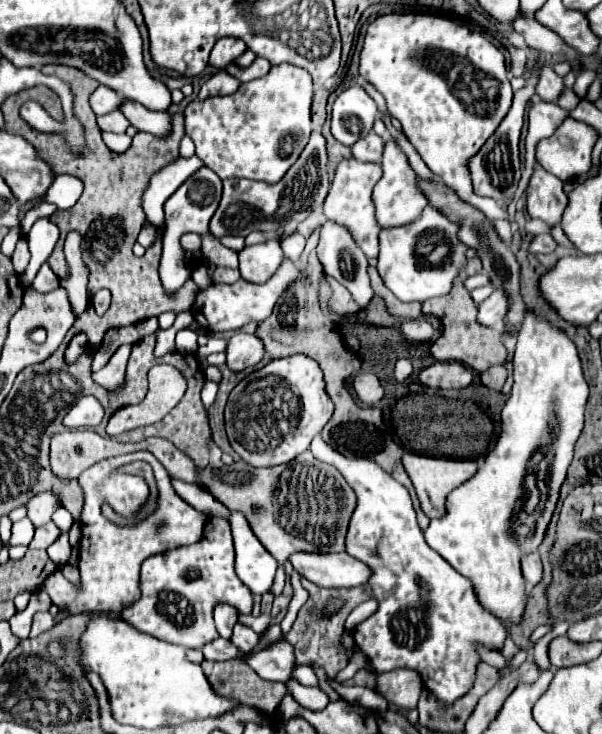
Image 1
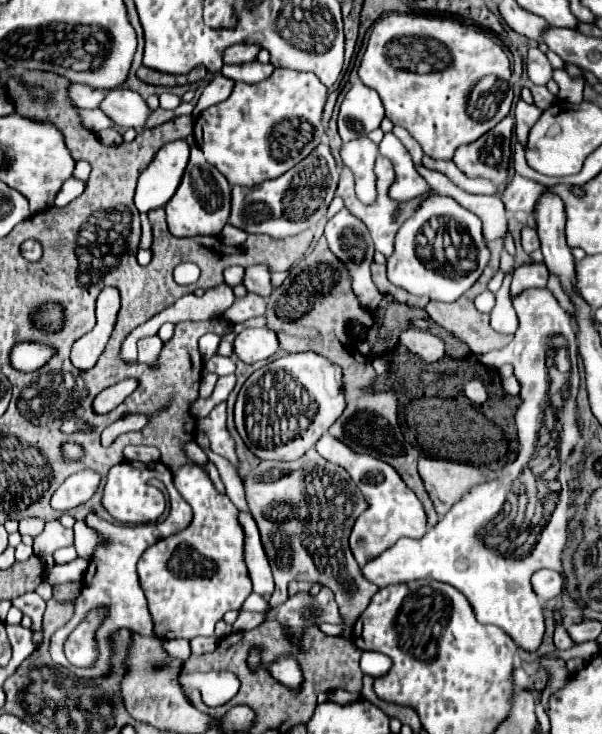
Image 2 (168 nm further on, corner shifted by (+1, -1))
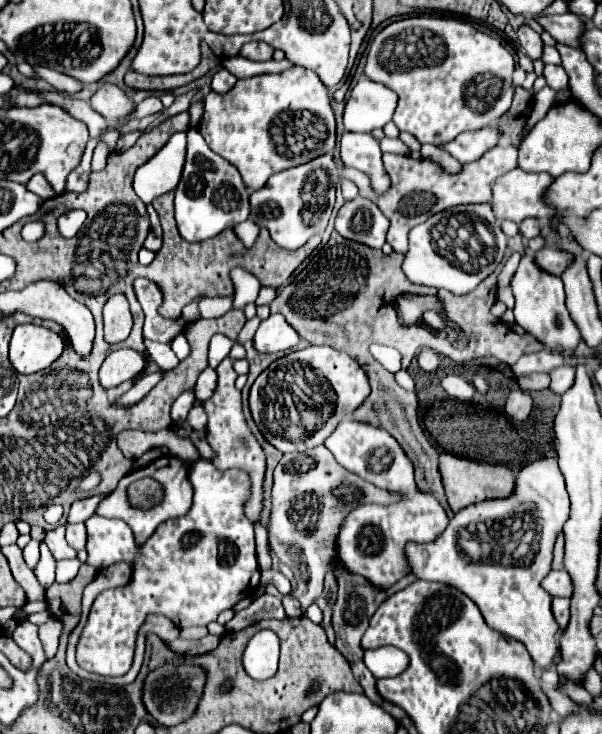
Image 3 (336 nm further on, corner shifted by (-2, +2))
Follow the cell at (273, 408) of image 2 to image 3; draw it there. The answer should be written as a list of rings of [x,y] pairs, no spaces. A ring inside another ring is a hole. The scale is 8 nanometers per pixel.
[[[307,346],[275,360],[251,386],[251,412],[263,436],[281,452],[305,452],[327,440],[337,424],[371,394],[365,370],[331,346]]]

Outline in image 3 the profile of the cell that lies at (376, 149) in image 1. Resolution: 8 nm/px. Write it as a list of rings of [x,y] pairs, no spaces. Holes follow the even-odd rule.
[[[343,132],[341,136],[341,160],[345,166],[357,168],[373,178],[373,188],[385,192],[389,180],[381,164],[379,142],[365,132]]]

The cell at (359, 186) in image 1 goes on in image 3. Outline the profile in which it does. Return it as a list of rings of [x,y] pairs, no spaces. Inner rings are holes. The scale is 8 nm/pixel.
[[[497,144],[489,152],[485,152],[479,160],[473,160],[469,164],[463,164],[463,168],[457,174],[445,172],[437,162],[433,160],[413,160],[411,156],[397,156],[397,154],[383,154],[383,166],[391,180],[391,186],[385,194],[377,194],[371,188],[371,180],[365,172],[359,172],[355,168],[345,168],[343,178],[353,180],[359,186],[359,194],[373,200],[381,212],[391,220],[391,228],[387,232],[387,242],[393,246],[395,252],[407,252],[407,234],[413,226],[423,224],[429,220],[429,216],[443,212],[447,208],[459,206],[459,204],[479,204],[479,202],[491,202],[491,184],[505,172],[517,168],[517,148],[507,144]]]

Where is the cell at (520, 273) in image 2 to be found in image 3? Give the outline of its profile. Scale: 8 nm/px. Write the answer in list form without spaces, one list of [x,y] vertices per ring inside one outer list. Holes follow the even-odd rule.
[[[543,248],[535,254],[535,260],[541,268],[547,268],[547,272],[553,272],[555,276],[561,276],[567,266],[573,262],[573,254],[561,250],[561,248]]]

